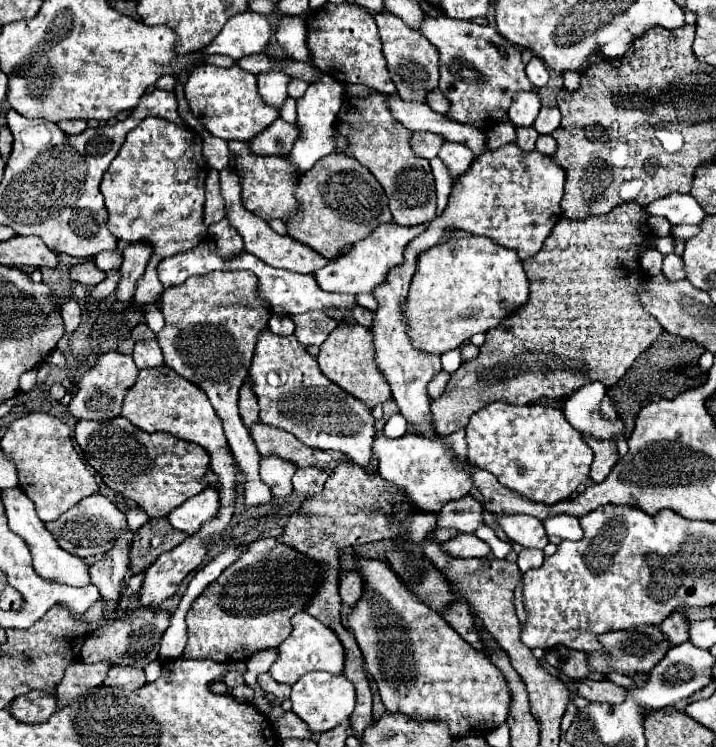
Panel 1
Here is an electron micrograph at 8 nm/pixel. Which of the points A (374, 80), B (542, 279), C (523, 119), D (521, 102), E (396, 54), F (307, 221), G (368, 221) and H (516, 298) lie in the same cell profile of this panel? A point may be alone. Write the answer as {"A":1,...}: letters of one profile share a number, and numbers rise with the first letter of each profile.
{"A":1,"B":2,"C":3,"D":3,"E":4,"F":5,"G":5,"H":6}

